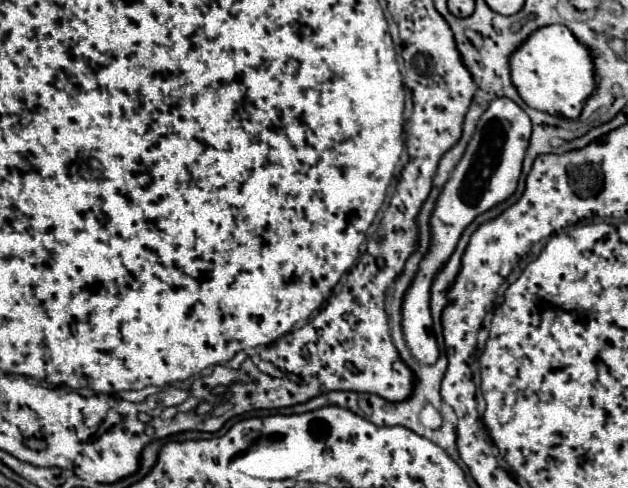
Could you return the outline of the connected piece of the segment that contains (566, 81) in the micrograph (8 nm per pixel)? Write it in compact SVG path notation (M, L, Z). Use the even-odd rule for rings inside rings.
M542 27L534 31L510 57L512 83L528 107L556 117L578 119L584 99L596 91L592 51L580 43L568 27Z

